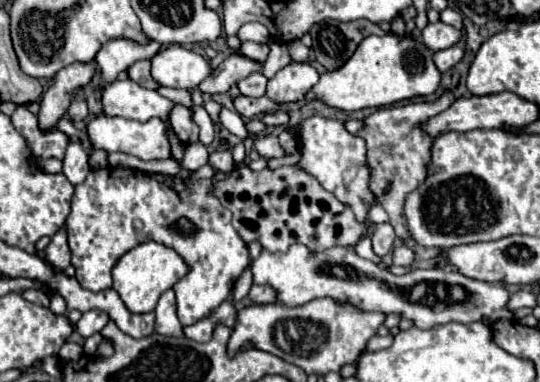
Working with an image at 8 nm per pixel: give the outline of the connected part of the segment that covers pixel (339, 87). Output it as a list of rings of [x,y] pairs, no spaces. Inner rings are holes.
[[[391,33],[383,37],[369,35],[357,45],[355,53],[339,69],[325,71],[319,83],[301,101],[275,103],[265,95],[257,99],[239,95],[233,99],[233,105],[243,119],[251,119],[251,117],[271,113],[271,111],[299,111],[303,105],[315,99],[323,101],[325,105],[333,109],[351,113],[351,111],[367,109],[367,107],[383,107],[383,105],[399,103],[399,101],[419,97],[419,95],[431,95],[435,93],[439,81],[441,81],[441,73],[437,71],[431,59],[431,51],[425,45],[421,45],[421,41],[413,41],[409,37],[397,37]]]

